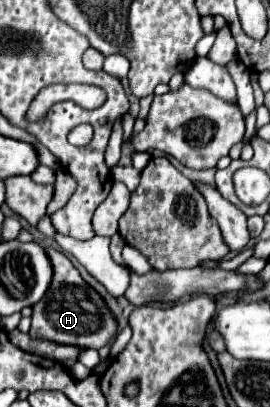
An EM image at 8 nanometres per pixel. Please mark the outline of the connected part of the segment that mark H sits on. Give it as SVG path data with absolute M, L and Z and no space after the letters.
M44 248L44 250L46 250L46 256L50 258L54 274L52 274L50 288L46 290L42 300L34 304L30 338L78 346L78 348L96 348L96 350L102 348L114 338L118 330L118 324L112 312L106 308L100 294L84 284L78 270L68 260L68 256L64 256L60 250L54 250L54 248Z

